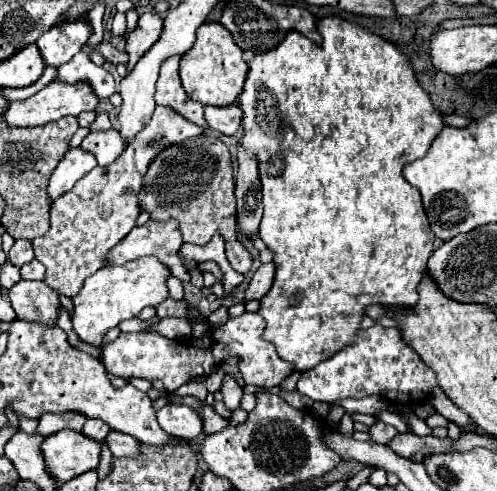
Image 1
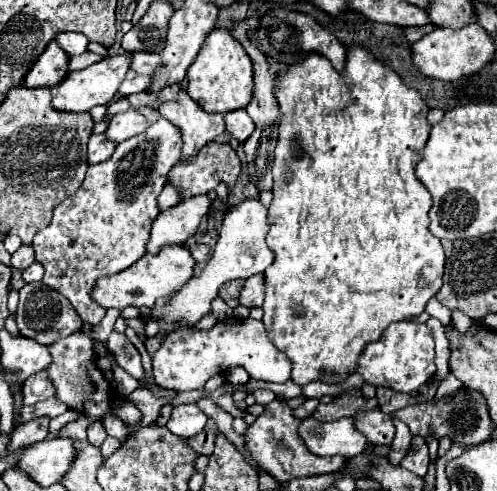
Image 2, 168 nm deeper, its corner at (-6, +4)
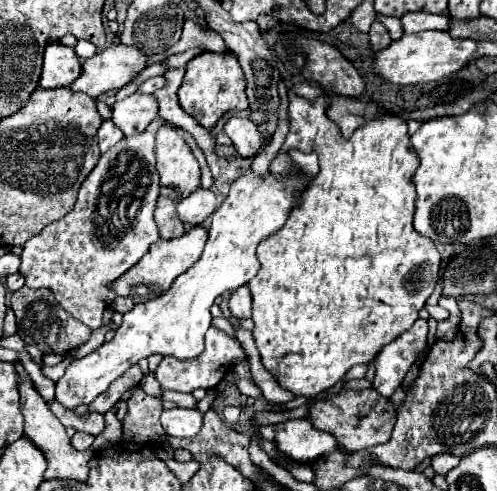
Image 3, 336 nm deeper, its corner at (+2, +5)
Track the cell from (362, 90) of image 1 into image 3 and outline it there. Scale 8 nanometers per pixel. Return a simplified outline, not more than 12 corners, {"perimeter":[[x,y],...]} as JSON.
{"perimeter":[[288,90],[320,172],[258,244],[262,364],[314,398],[408,330],[440,272],[418,154]]}

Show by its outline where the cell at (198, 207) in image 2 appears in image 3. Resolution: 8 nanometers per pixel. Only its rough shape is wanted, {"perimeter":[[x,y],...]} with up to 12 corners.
{"perimeter":[[204,188],[176,204],[178,218],[202,224],[216,208],[216,194]]}

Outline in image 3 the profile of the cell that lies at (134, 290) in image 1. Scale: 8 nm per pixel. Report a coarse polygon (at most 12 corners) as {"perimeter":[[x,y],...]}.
{"perimeter":[[206,230],[160,238],[108,288],[134,302],[168,290],[196,264]]}

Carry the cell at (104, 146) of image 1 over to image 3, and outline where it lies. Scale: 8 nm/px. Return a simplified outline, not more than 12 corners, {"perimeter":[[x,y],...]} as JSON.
{"perimeter":[[150,94],[112,106],[124,136],[142,132],[158,112]]}

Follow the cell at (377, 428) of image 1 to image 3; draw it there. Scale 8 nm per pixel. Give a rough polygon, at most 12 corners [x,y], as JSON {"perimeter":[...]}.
{"perimeter":[[342,390],[308,418],[346,452],[388,442],[396,410],[376,390]]}

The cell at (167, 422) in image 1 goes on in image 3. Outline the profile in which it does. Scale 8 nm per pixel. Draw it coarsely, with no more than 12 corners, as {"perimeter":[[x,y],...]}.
{"perimeter":[[172,408],[160,422],[168,436],[190,438],[202,428],[196,408]]}

